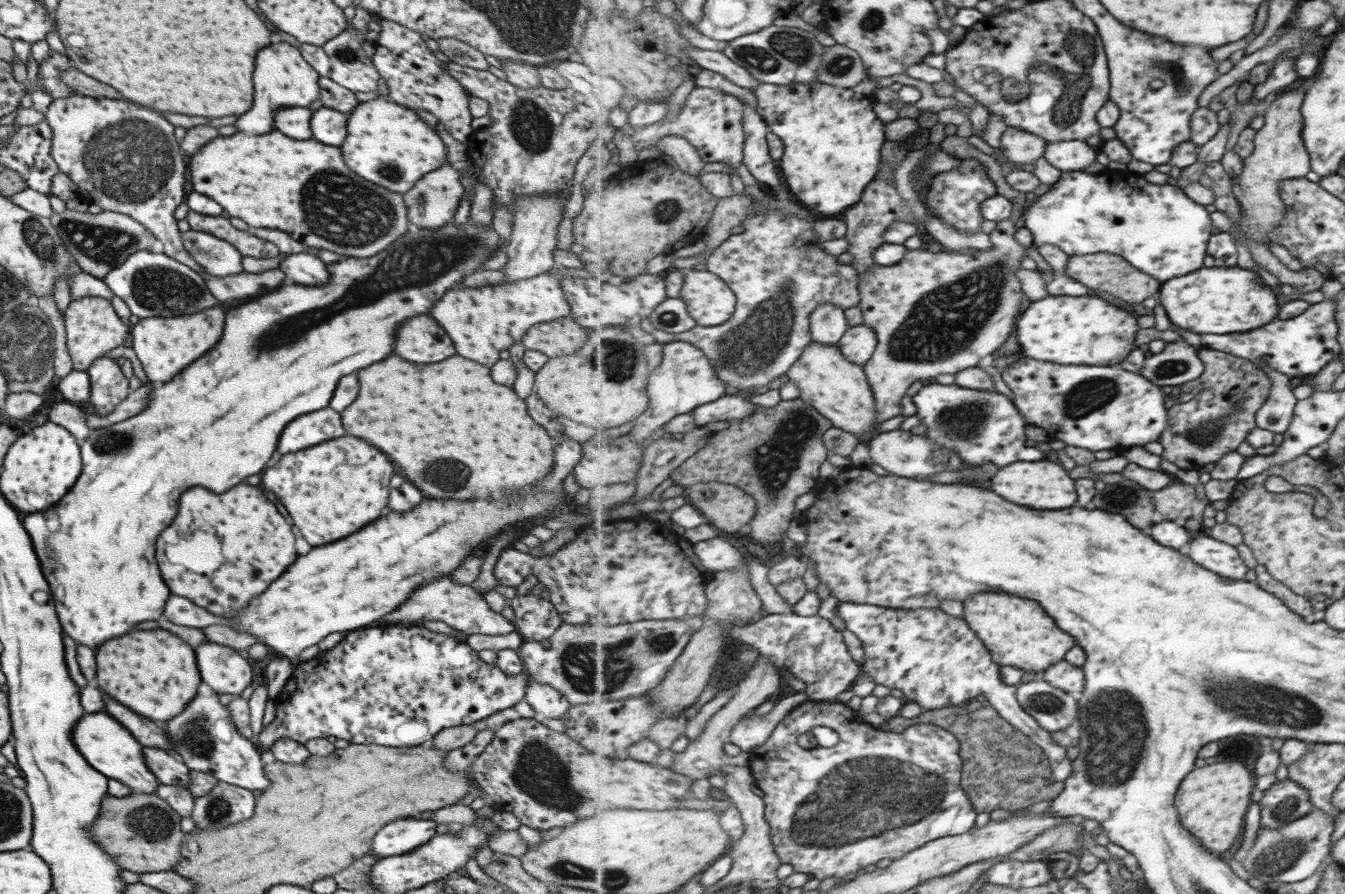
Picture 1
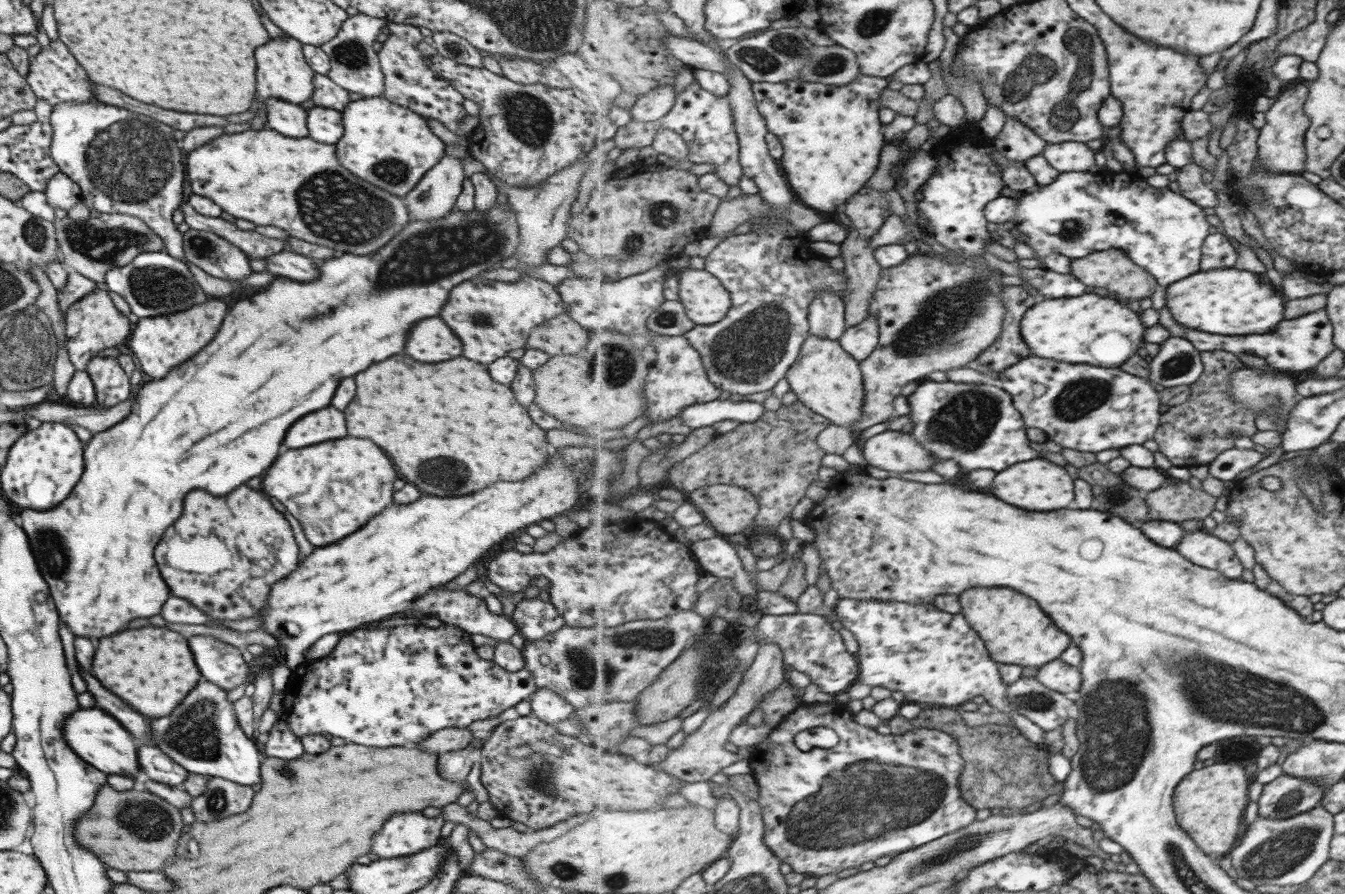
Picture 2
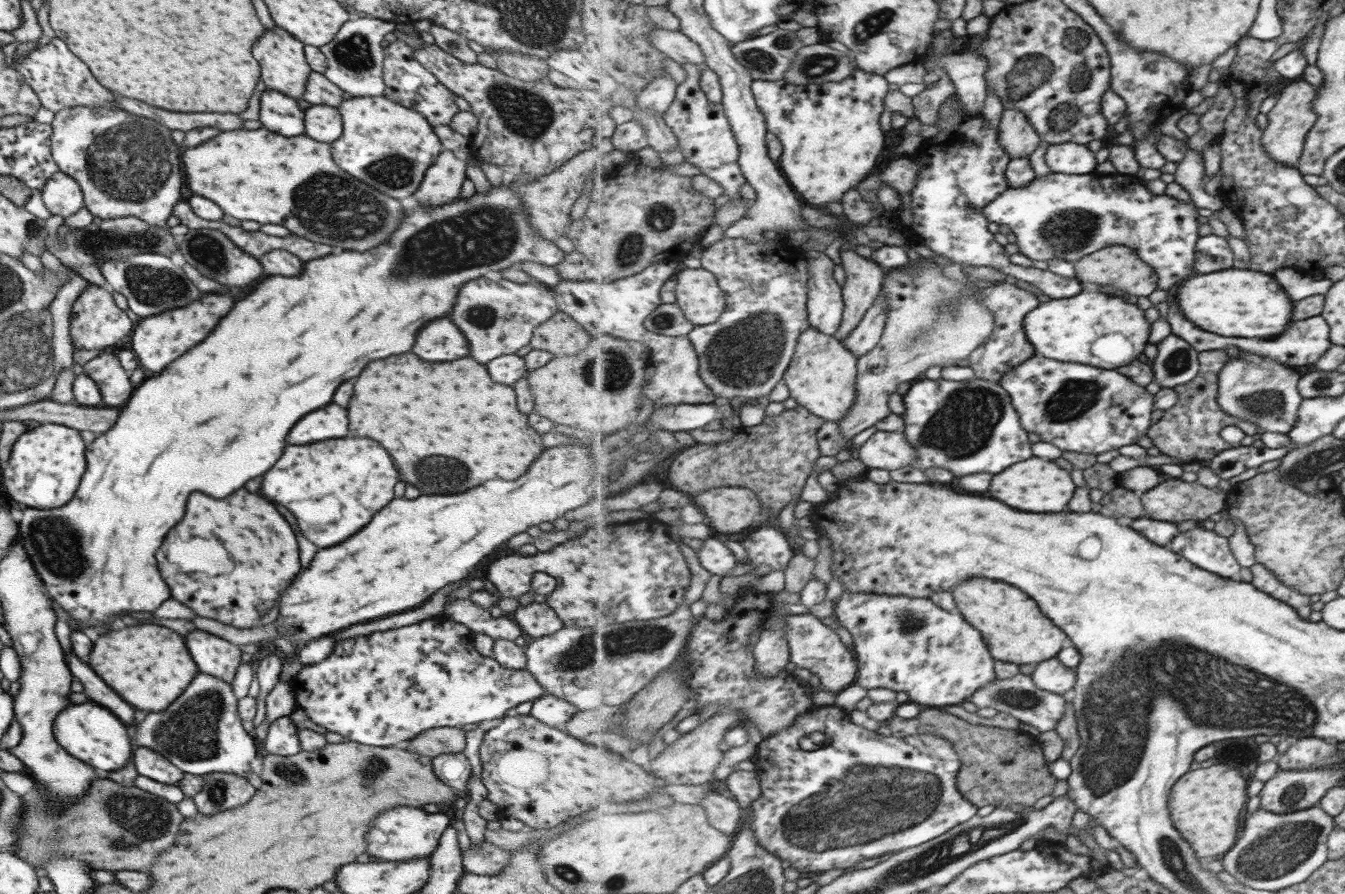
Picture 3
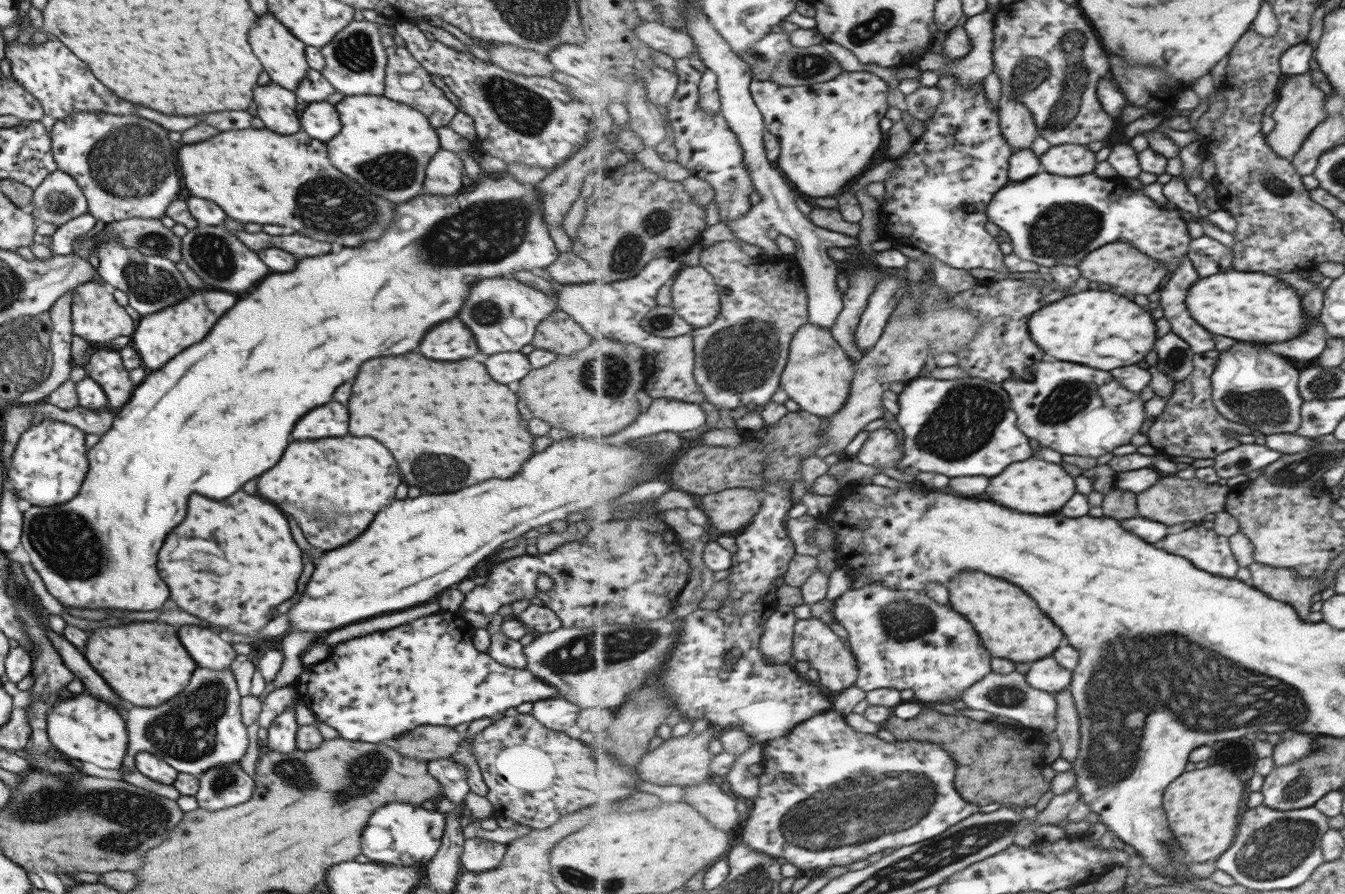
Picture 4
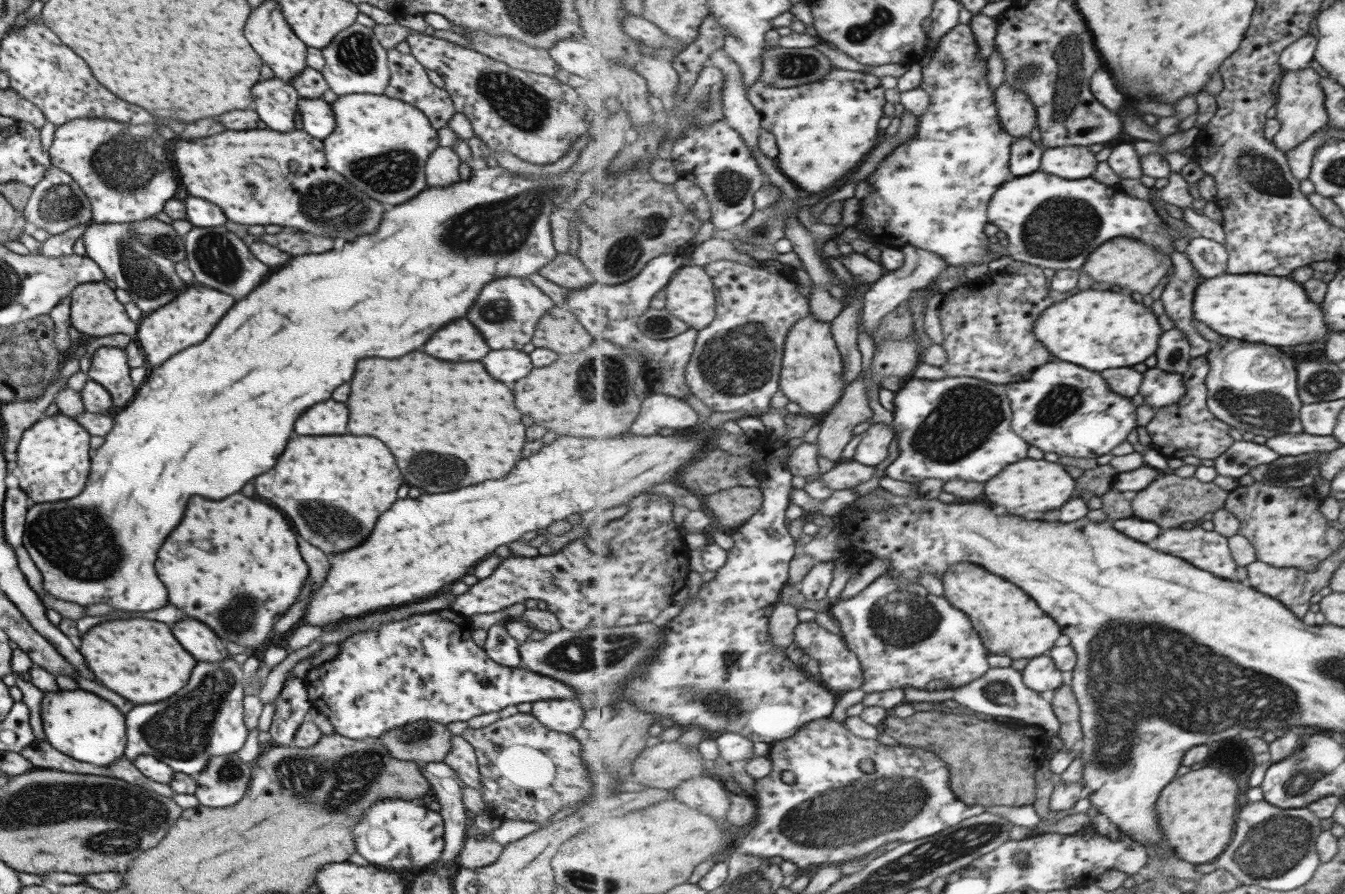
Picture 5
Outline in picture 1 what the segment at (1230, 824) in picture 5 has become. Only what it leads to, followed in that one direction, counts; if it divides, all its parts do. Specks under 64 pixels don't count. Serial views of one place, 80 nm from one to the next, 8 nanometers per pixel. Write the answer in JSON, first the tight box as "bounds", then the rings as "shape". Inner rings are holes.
{"bounds":[1177,762,1255,852],"shape":[[[1221,762],[1207,768],[1199,768],[1183,780],[1183,788],[1179,788],[1177,807],[1183,824],[1199,836],[1212,852],[1227,852],[1235,846],[1237,838],[1245,826],[1245,814],[1251,806],[1251,794],[1255,788],[1253,774],[1241,762]]]}

